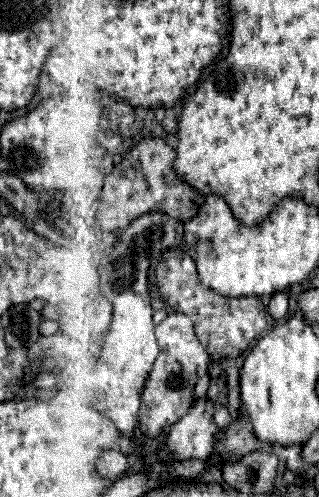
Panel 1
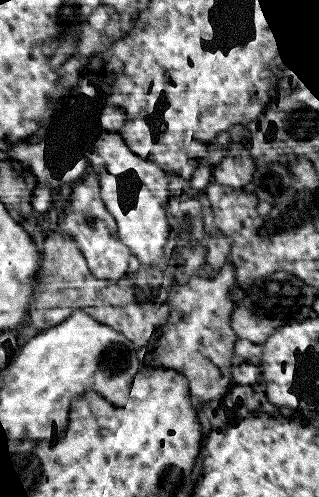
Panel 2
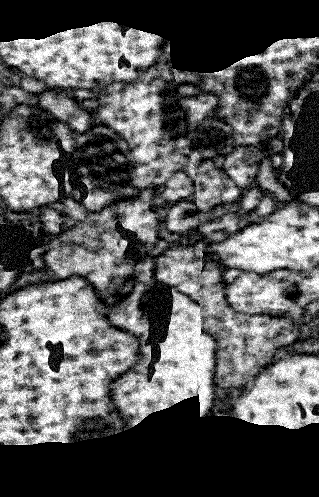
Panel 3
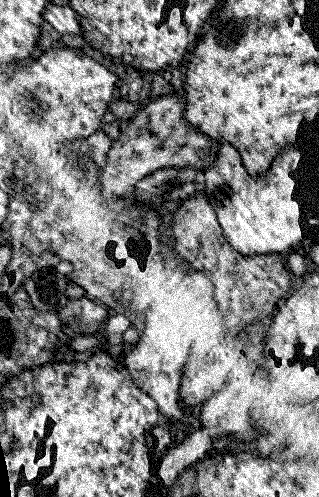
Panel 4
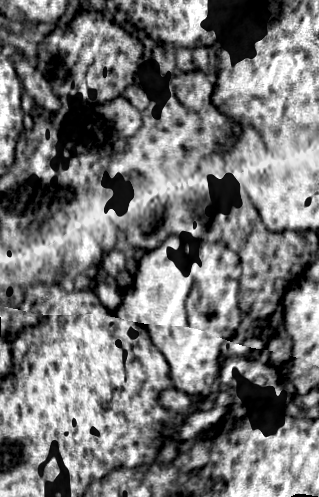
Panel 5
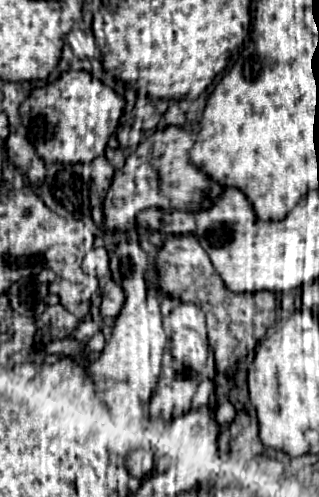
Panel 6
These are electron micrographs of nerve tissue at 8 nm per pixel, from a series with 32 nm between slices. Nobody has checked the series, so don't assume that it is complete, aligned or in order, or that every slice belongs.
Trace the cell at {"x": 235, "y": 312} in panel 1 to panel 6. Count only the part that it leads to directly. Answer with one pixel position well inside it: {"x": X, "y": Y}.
{"x": 235, "y": 323}

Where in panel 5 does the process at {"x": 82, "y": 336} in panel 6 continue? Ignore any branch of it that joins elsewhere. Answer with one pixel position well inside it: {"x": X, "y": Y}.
{"x": 113, "y": 262}

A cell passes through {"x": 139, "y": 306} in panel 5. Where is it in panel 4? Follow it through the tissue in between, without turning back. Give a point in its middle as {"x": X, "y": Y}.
{"x": 156, "y": 365}

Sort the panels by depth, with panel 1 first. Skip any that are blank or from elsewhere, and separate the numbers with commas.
1, 4, 6, 3, 2, 5

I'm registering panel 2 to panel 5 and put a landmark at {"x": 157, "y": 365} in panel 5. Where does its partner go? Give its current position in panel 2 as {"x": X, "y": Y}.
{"x": 140, "y": 145}

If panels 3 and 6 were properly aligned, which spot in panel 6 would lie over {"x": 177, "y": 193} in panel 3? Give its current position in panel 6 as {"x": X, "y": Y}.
{"x": 103, "y": 259}

